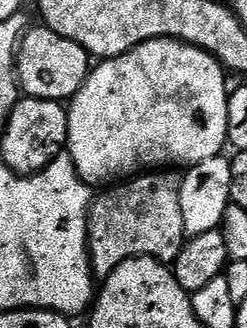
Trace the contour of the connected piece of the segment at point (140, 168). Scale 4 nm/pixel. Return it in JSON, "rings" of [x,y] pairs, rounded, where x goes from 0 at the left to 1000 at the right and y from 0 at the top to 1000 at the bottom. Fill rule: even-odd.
{"rings":[[[599,122],[555,146],[534,146],[514,165],[470,171],[445,183],[409,183],[405,192],[364,216],[360,235],[344,241],[344,259],[316,274],[275,320],[279,345],[279,433],[271,473],[304,494],[304,518],[328,534],[332,549],[364,567],[470,567],[494,555],[518,555],[607,518],[761,518],[785,500],[838,494],[838,482],[870,482],[915,460],[927,421],[927,299],[919,265],[911,268],[915,223],[858,174],[842,171],[814,146],[769,134],[737,134],[729,122]]]}

